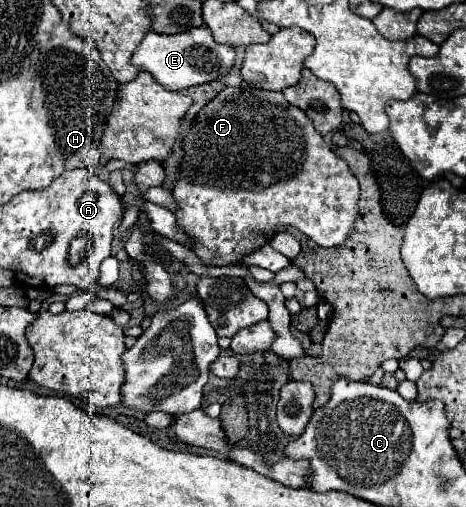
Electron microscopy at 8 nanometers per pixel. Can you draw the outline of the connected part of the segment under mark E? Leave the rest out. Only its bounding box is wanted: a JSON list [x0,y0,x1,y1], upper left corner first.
[132,27,236,91]

